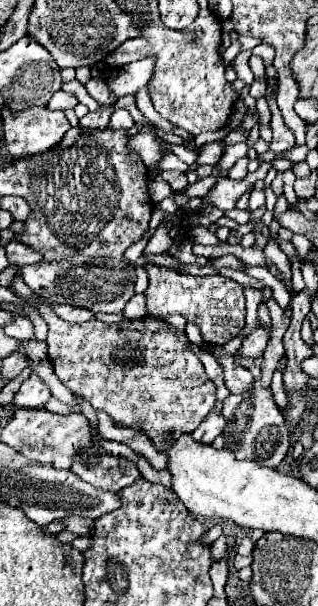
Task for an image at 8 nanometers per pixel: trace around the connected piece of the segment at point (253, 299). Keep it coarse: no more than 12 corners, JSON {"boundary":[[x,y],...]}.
{"boundary":[[247,285],[247,323],[249,335],[257,323],[257,307],[263,301],[263,289]]}

